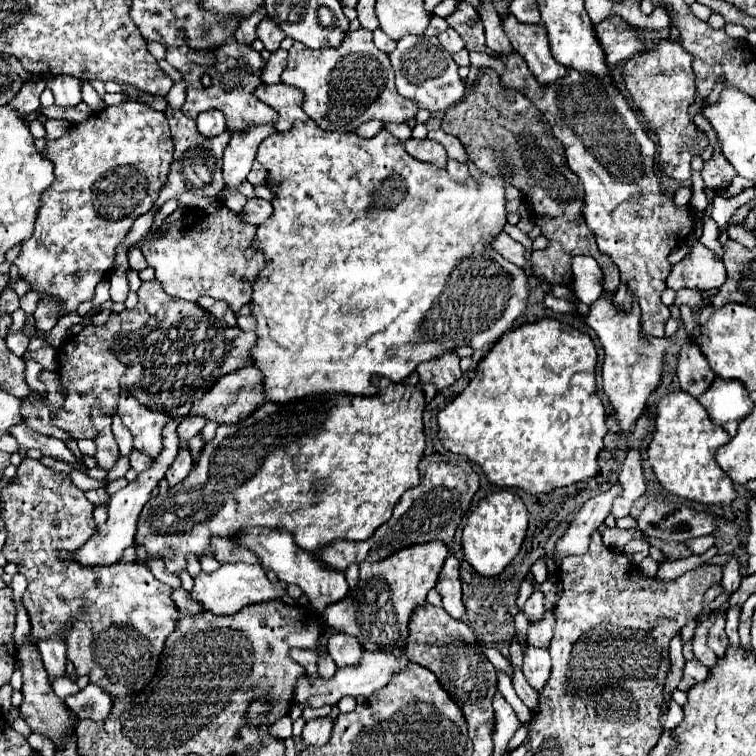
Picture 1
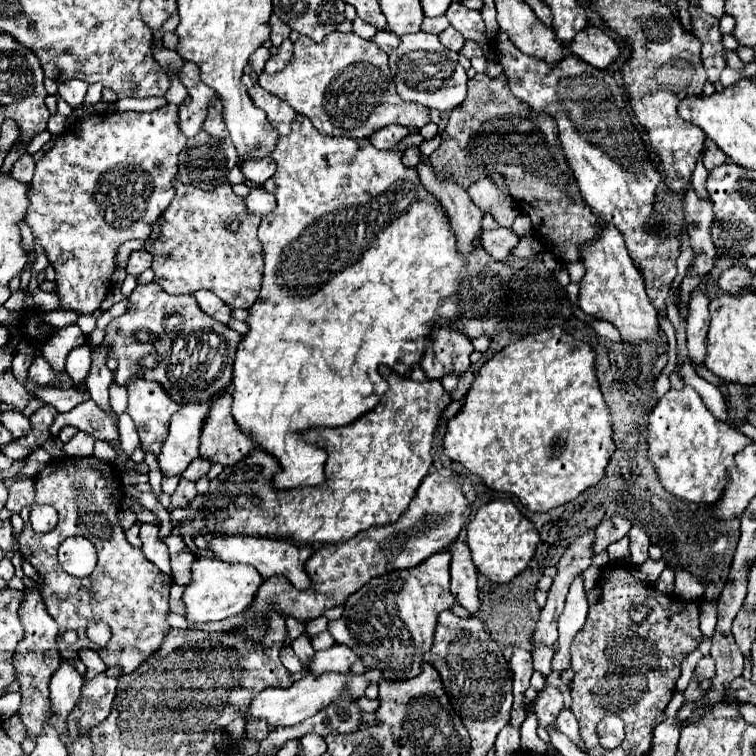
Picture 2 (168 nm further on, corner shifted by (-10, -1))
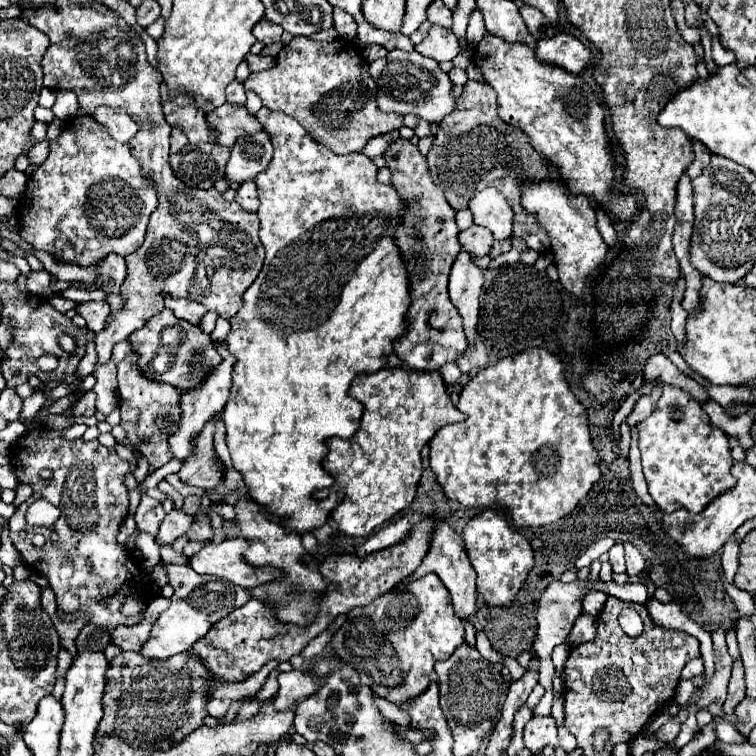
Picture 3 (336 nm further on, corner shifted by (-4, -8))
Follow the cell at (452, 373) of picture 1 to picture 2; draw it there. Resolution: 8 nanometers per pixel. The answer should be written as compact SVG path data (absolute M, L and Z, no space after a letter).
M442 327L442 329L434 331L430 351L426 351L426 355L422 355L420 367L430 381L442 379L448 373L462 375L470 367L472 351L474 351L472 343L462 331Z

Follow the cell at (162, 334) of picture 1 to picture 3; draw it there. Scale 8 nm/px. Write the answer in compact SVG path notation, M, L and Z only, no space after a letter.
M166 308L160 314L154 314L140 330L132 332L128 340L138 342L136 346L136 354L140 354L138 366L146 378L172 384L174 388L184 392L198 388L208 378L208 374L222 362L222 356L218 354L216 344L206 332L202 332L200 326L176 318L172 310L166 310Z

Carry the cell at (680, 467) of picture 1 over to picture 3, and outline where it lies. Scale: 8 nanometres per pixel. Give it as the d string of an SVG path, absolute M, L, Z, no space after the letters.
M668 384L658 400L658 408L638 424L644 476L650 496L662 512L686 508L696 514L704 510L716 494L736 484L736 478L730 474L734 458L726 434L702 418L702 406L688 392Z

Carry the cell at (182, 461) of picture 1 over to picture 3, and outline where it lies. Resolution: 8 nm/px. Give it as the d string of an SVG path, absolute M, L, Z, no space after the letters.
M172 508L172 512L168 512L164 522L160 524L156 542L158 544L172 544L178 536L182 536L190 528L192 522L194 522L194 518L190 514L186 514L184 508Z

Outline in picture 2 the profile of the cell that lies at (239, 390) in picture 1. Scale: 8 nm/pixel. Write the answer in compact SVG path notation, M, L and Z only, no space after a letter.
M232 393L222 395L210 409L210 415L202 427L200 455L222 467L232 467L254 449L254 441L238 429L230 413Z

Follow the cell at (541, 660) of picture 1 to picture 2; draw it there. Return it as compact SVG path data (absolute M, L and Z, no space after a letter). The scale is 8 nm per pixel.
M546 685L540 693L538 693L538 701L536 701L536 717L538 717L538 727L544 729L556 729L556 717L562 711L564 703L562 703L562 695L556 687Z

